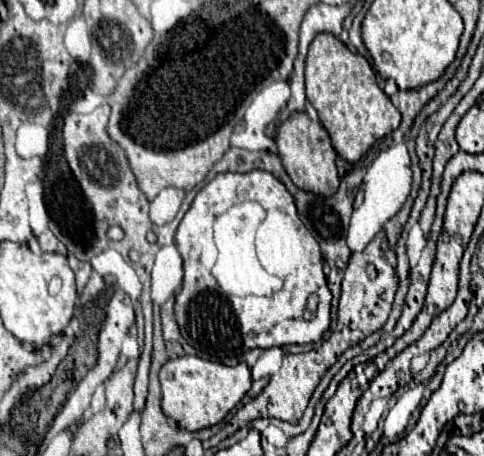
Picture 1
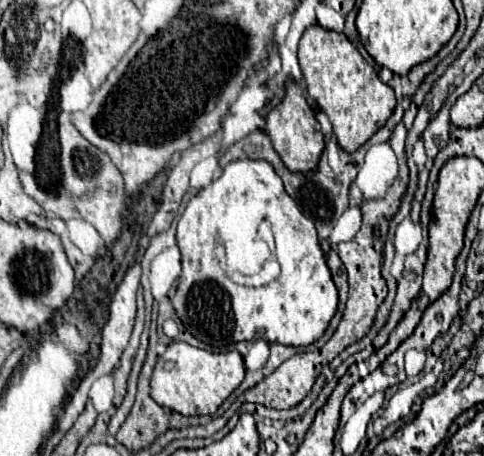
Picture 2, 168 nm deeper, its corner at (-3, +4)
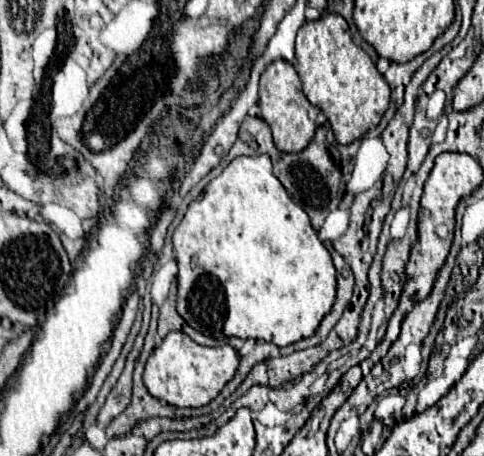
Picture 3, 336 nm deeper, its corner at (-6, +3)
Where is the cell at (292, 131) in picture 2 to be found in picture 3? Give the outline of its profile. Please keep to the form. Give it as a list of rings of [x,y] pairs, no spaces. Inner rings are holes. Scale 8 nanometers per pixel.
[[[275,60],[265,68],[265,72],[261,74],[261,80],[259,80],[259,108],[261,108],[261,118],[269,124],[275,146],[279,150],[301,152],[311,142],[315,128],[317,128],[315,118],[319,114],[319,108],[313,106],[305,98],[301,80],[291,62]]]

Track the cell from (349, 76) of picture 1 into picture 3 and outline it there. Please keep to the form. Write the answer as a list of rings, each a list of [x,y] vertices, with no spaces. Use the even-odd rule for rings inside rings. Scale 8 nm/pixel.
[[[325,12],[313,22],[305,22],[295,40],[295,68],[307,100],[327,116],[335,140],[351,144],[373,130],[389,106],[389,84],[377,72],[367,52],[353,44],[349,26],[341,14]]]

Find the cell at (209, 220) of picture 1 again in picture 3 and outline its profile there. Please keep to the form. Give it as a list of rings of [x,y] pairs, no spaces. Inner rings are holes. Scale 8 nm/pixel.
[[[267,154],[235,158],[205,186],[175,228],[173,250],[179,264],[177,312],[191,328],[211,338],[237,336],[289,346],[313,336],[335,302],[337,280],[331,254],[311,228],[305,210],[289,198],[273,176]]]

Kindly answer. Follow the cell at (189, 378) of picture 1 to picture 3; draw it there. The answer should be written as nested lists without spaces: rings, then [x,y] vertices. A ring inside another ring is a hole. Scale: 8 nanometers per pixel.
[[[169,332],[159,346],[153,348],[147,358],[143,384],[147,392],[171,406],[199,408],[209,404],[221,388],[235,376],[239,366],[239,354],[229,346],[201,346],[185,332]]]

